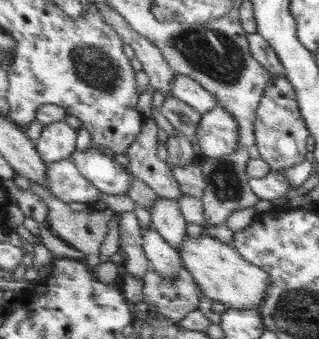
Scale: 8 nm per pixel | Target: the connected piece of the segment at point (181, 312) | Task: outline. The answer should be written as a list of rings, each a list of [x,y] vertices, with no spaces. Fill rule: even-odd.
[[[149,271],[144,276],[144,300],[165,316],[182,320],[201,306],[200,286],[191,272],[181,272],[176,279]]]

